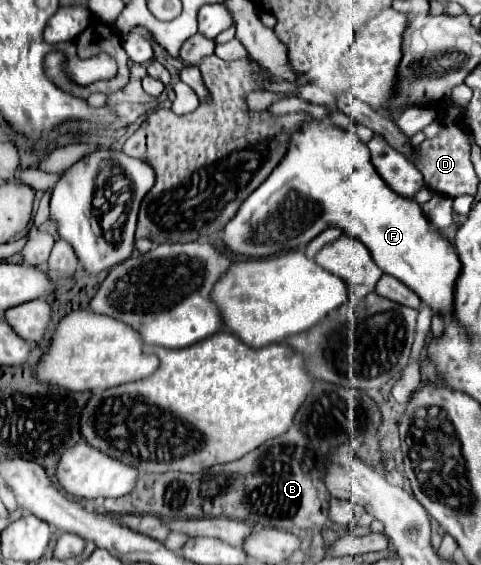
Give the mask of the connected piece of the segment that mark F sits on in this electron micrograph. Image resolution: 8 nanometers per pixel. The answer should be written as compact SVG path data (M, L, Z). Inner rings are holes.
M308 120L292 134L284 162L226 224L222 240L236 254L266 258L306 246L320 234L320 220L324 228L338 226L350 238L358 238L370 250L378 268L414 290L422 302L428 302L432 312L444 318L452 314L454 282L460 274L454 246L430 230L430 222L416 200L396 196L386 188L370 162L368 146L354 132L340 126L326 128L322 122Z

